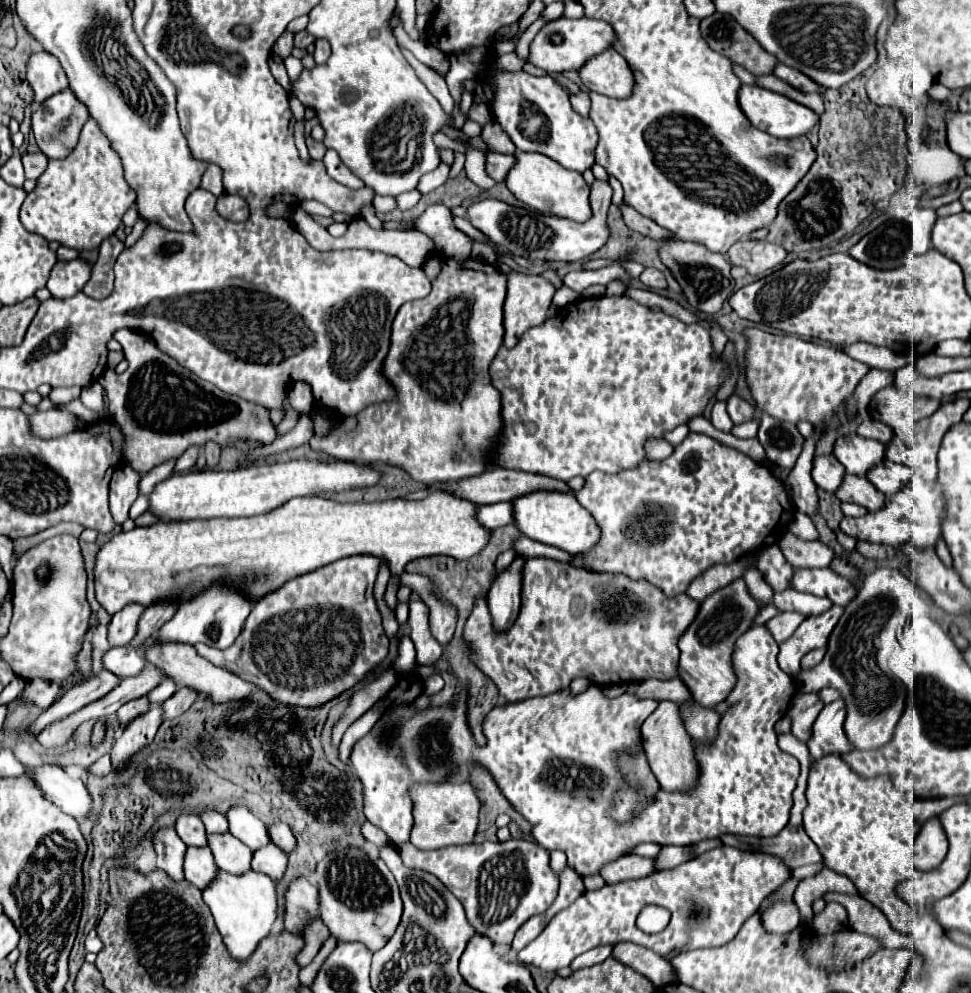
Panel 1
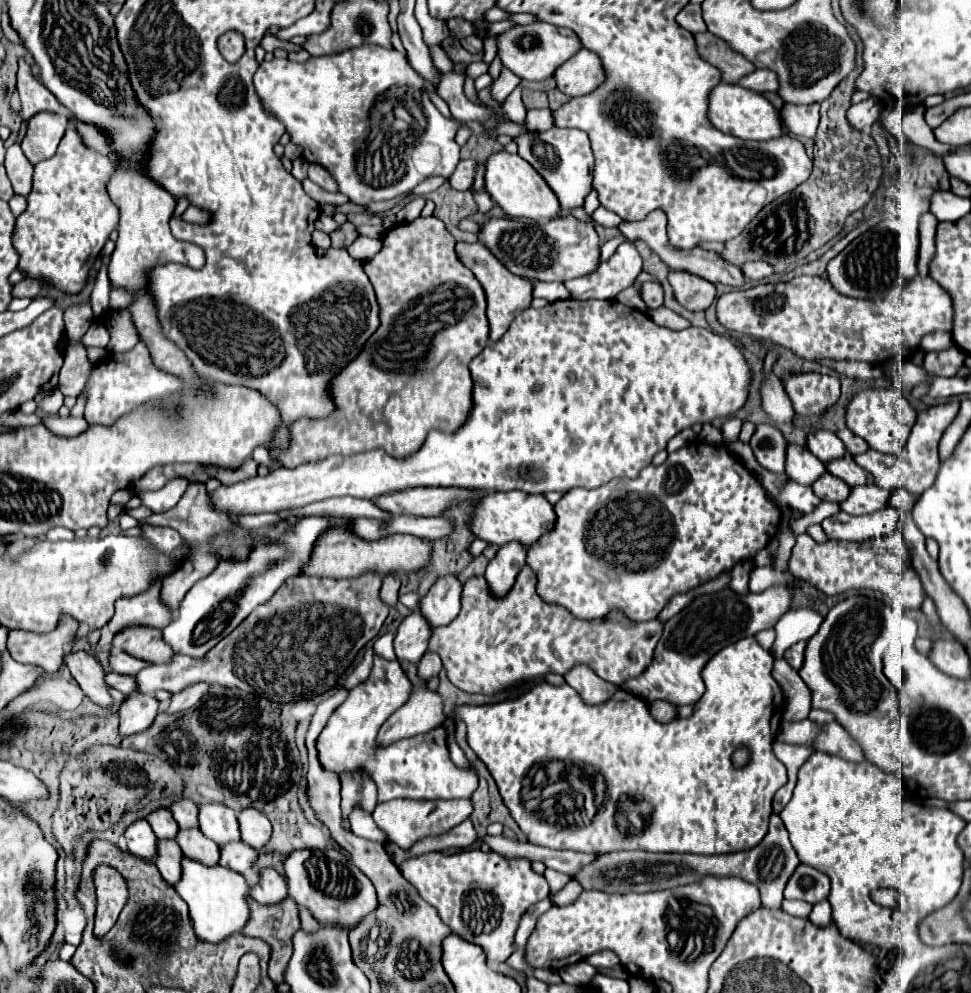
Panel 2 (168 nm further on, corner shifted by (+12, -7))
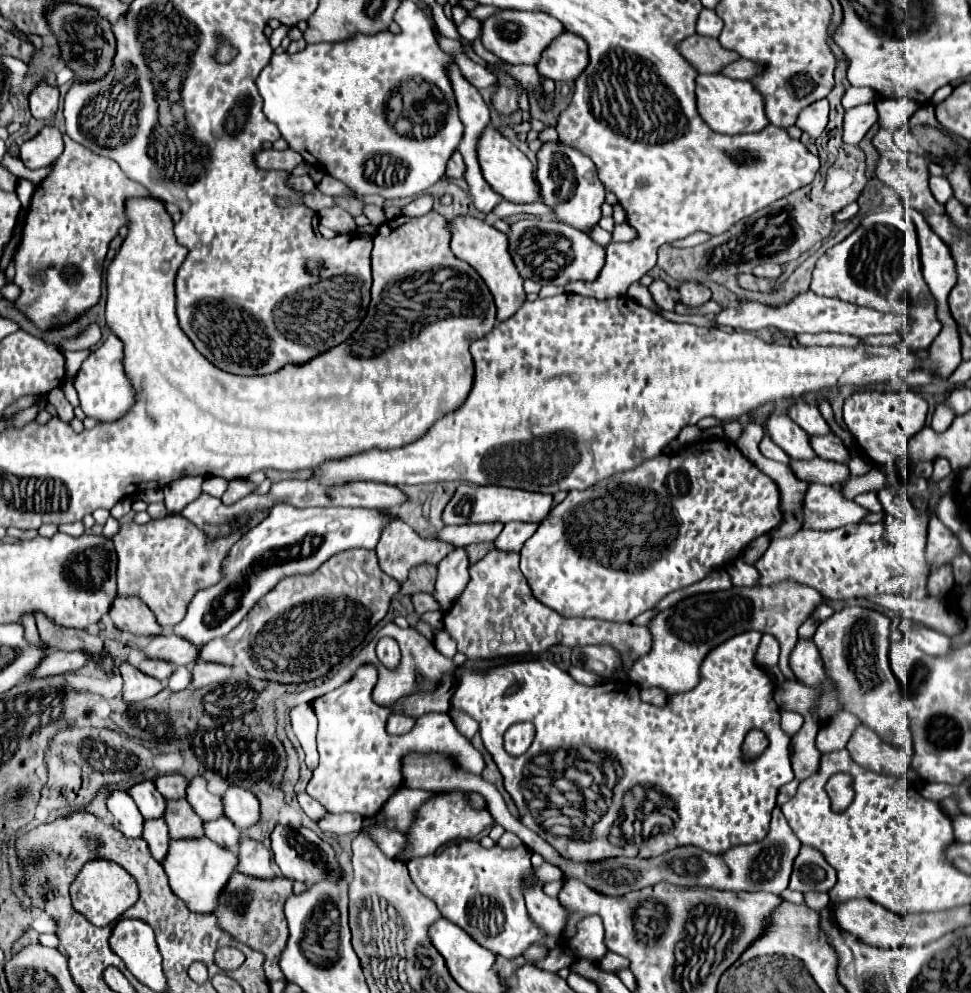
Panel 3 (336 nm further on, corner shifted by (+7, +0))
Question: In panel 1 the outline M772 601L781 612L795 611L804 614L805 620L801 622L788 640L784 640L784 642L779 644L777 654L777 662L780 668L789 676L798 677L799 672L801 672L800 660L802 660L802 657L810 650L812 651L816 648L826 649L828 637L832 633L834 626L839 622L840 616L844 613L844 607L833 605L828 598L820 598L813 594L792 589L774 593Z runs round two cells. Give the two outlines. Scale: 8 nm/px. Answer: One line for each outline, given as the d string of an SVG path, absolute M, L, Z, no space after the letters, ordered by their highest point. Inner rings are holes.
M792 589L774 593L772 601L781 612L800 612L800 614L804 614L804 617L823 614L833 606L828 598L820 598L813 594Z
M833 605L823 614L805 617L794 634L779 644L777 662L789 676L798 677L800 663L807 652L816 648L826 649L828 637L844 613L844 607Z

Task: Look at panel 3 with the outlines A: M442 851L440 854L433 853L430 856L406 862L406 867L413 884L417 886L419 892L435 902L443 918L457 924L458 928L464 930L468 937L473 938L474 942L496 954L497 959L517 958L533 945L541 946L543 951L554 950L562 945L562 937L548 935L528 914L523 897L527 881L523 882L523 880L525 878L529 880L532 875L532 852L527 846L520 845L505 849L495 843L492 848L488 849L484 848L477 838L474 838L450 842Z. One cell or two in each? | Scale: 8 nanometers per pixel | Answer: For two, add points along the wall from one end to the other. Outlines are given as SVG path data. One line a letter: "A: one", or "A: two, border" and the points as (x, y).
A: one

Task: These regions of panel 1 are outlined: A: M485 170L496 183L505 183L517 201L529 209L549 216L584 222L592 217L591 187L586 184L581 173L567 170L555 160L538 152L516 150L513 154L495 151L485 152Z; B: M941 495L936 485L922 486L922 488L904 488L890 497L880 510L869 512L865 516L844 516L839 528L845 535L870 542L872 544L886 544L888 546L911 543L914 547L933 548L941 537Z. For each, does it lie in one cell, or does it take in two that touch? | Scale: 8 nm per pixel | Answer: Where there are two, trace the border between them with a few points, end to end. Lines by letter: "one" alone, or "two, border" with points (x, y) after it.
A: two, border (513, 155), (514, 160), (511, 168), (505, 175), (505, 182)
B: one

